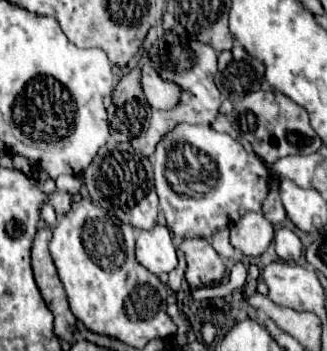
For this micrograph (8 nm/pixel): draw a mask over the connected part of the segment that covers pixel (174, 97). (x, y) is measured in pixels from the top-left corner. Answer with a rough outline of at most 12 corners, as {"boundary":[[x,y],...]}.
{"boundary":[[151,63],[141,65],[141,85],[153,109],[169,111],[181,87],[161,79]]}

